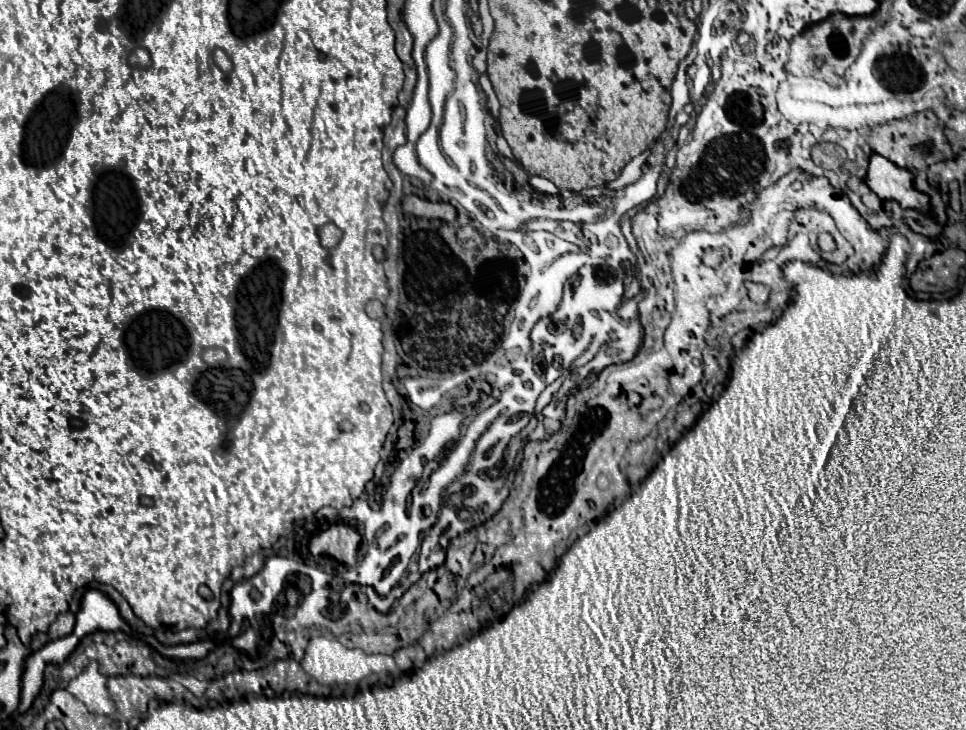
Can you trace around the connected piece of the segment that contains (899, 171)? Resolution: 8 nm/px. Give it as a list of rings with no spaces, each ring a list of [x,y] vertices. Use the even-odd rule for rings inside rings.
[[[878,153],[870,155],[864,181],[880,199],[894,199],[904,209],[916,209],[926,217],[932,217],[930,197],[914,187],[914,175],[908,169],[888,161],[886,157]]]

